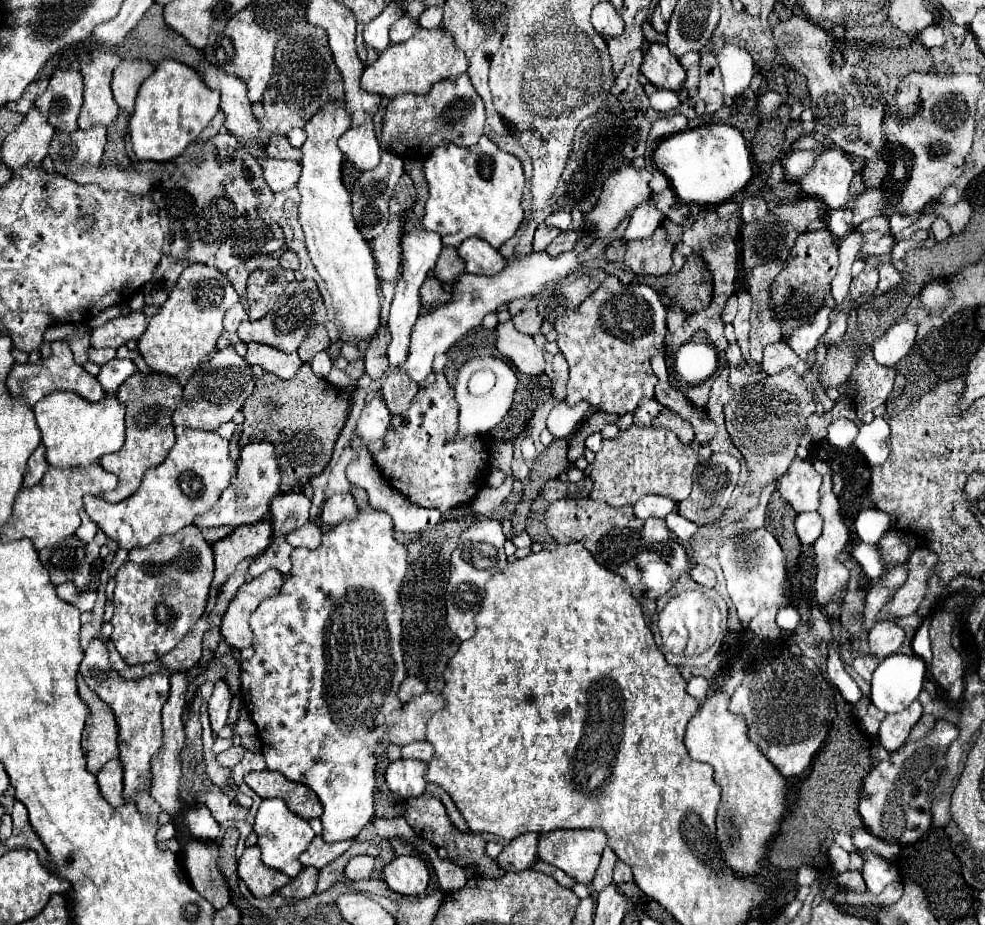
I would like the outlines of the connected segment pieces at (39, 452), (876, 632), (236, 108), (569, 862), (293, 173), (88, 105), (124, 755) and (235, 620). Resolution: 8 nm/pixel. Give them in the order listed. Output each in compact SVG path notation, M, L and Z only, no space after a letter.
M38 445L38 449L30 455L28 459L28 471L24 475L24 487L34 487L40 483L40 479L44 477L46 469L48 469L48 461L46 461L46 449L44 445Z
M874 623L868 633L870 655L876 659L884 659L898 651L904 641L904 631L896 623Z
M204 57L200 61L200 77L210 89L218 89L222 93L220 109L226 113L226 129L230 133L242 135L248 143L258 145L258 121L250 111L250 101L246 97L246 83L242 79L220 71L218 67L210 65Z
M558 829L552 833L542 833L538 843L538 857L558 869L562 869L576 883L588 885L596 873L602 851L606 847L606 835L600 829Z
M266 159L262 163L264 181L274 193L286 191L294 187L300 179L300 165L294 161L280 161L280 159Z
M92 51L80 61L80 73L84 77L84 105L80 111L78 127L88 129L92 125L110 125L118 115L118 105L112 97L112 71L120 63L114 53Z
M92 639L86 655L80 663L80 673L88 687L98 693L102 701L106 701L116 719L118 719L118 747L120 747L120 761L124 765L124 797L132 801L132 795L138 785L142 785L150 775L150 757L162 747L162 707L168 699L168 671L162 669L150 677L140 681L124 681L118 673L110 671L108 663L108 649L102 639Z
M268 569L260 577L252 579L250 583L244 583L238 589L220 625L220 633L230 647L242 651L252 645L252 631L248 625L248 617L264 599L278 593L282 583L284 583L282 575L276 569Z

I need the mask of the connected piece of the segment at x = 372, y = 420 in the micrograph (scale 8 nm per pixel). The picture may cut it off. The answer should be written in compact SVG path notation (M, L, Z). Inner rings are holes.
M380 393L370 403L366 403L366 407L362 409L356 433L362 437L364 445L368 445L368 443L384 437L390 419L392 419L392 413Z

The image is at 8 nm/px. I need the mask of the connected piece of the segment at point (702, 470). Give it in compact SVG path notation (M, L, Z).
M714 453L708 461L704 461L696 467L692 493L688 499L678 503L678 513L682 517L686 517L688 521L694 521L696 525L706 525L706 523L718 521L738 483L738 473L740 473L740 463L736 457L732 457L730 453Z

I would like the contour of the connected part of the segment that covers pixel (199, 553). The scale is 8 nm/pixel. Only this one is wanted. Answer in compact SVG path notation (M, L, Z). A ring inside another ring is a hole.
M188 525L178 535L162 535L150 547L134 547L128 555L128 561L116 573L116 589L114 589L114 617L112 617L112 643L118 649L120 657L128 665L142 665L160 659L168 651L172 651L182 637L190 631L190 627L204 615L210 583L214 573L214 553L212 547L202 537L202 531L196 525Z

